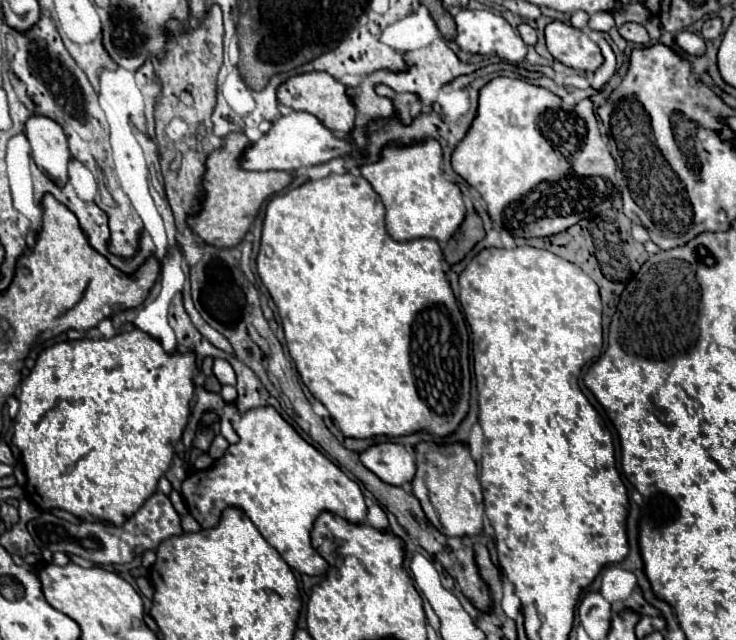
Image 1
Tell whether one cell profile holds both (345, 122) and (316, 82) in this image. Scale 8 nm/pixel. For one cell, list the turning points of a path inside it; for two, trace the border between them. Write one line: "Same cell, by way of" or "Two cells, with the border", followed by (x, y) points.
Same cell, by way of (322, 103)

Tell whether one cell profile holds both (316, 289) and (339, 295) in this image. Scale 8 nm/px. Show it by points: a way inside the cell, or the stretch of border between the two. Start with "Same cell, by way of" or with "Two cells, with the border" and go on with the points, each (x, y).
Same cell, by way of (327, 286)

